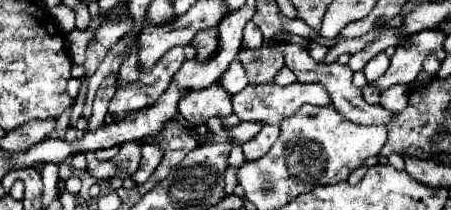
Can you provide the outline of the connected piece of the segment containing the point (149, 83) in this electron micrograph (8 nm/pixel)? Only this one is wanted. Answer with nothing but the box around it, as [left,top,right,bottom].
[104,44,196,124]

